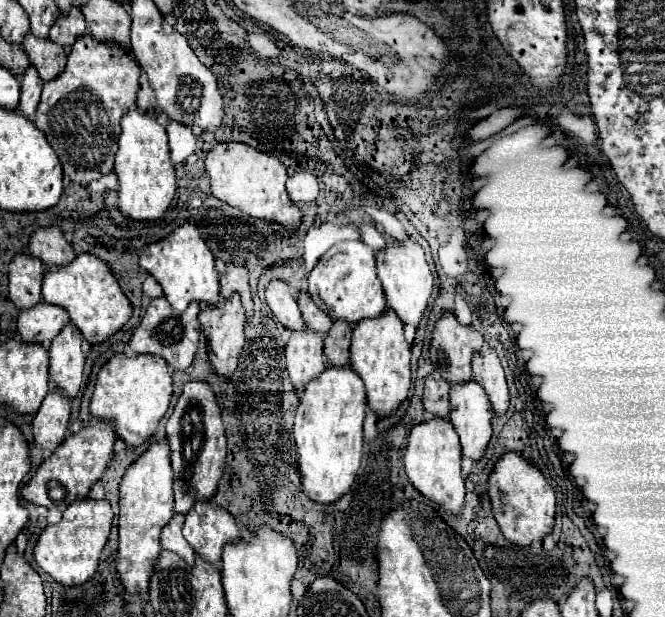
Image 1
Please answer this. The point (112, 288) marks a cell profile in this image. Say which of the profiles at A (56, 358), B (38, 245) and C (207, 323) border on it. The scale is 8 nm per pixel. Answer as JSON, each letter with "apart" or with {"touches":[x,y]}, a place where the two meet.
{"A":{"touches":[77,328]},"B":{"touches":[63,264]},"C":"apart"}

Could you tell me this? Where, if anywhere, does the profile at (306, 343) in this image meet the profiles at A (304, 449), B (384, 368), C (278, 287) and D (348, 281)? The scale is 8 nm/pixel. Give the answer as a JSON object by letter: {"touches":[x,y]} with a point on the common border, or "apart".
{"A":{"touches":[314,378]},"B":"apart","C":{"touches":[298,328]},"D":"apart"}

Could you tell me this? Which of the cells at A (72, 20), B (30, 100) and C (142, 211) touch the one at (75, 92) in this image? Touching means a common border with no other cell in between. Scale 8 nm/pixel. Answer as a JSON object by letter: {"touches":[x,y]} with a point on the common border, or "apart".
{"A":{"touches":[75,40]},"B":{"touches":[39,100]},"C":{"touches":[119,136]}}

